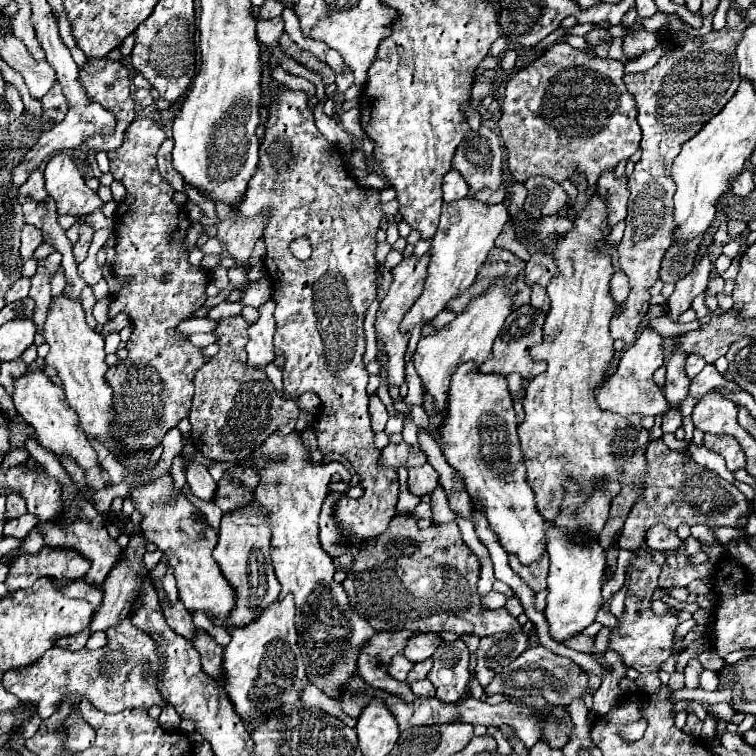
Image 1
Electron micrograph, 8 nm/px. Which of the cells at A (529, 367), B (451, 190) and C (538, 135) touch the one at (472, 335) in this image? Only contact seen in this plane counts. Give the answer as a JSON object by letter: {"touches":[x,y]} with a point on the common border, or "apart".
{"A":{"touches":[495,339]},"B":"apart","C":"apart"}

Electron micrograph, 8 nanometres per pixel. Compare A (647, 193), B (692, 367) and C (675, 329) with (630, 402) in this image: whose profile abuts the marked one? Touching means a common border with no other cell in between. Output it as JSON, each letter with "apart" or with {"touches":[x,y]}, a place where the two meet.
{"A":{"touches":[637,336]},"B":"apart","C":{"touches":[653,331]}}

